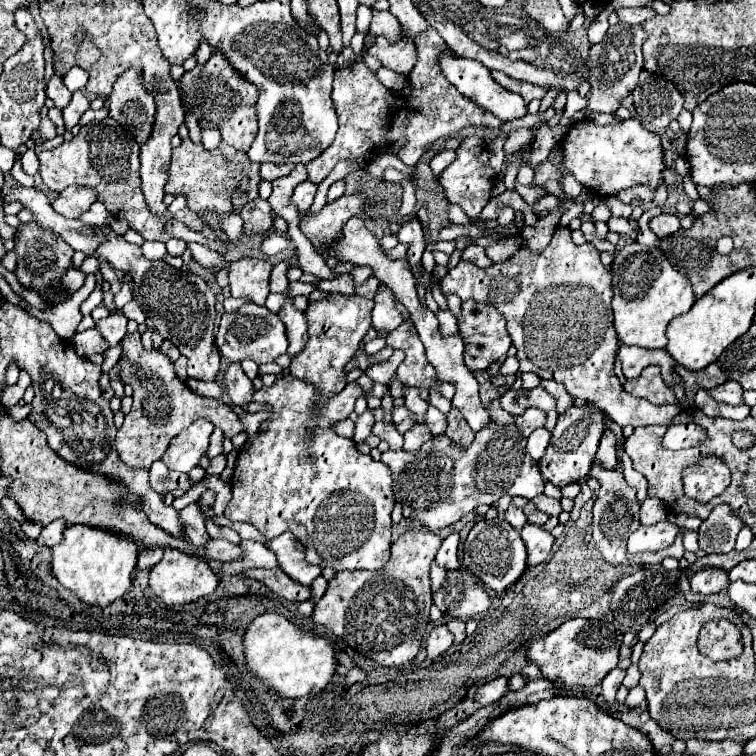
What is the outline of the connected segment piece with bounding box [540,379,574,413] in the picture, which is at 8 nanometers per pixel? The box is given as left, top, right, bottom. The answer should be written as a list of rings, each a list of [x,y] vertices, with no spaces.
[[[542,379],[540,385],[552,395],[552,397],[556,397],[556,403],[558,403],[558,413],[564,413],[568,407],[572,407],[574,405],[574,399],[566,393],[566,389],[560,385],[560,383],[556,383],[553,380],[545,380]]]

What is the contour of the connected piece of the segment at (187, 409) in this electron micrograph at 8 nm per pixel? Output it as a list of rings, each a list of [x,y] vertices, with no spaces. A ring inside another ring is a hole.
[[[140,333],[122,339],[124,353],[120,357],[120,377],[122,383],[132,385],[134,403],[126,415],[122,427],[116,435],[116,449],[120,459],[132,469],[150,469],[150,465],[164,455],[170,441],[186,429],[192,421],[204,417],[224,431],[224,437],[234,437],[244,431],[238,415],[220,399],[208,399],[188,389],[184,381],[178,379],[172,361],[158,349],[146,351],[140,343]]]

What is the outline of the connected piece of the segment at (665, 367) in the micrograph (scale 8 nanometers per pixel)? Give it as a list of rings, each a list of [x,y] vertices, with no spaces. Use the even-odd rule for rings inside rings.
[[[622,345],[618,351],[618,359],[622,363],[622,373],[626,379],[634,379],[648,365],[660,365],[665,383],[675,384],[685,390],[684,381],[672,369],[672,357],[666,349],[642,349],[642,347],[626,347]]]

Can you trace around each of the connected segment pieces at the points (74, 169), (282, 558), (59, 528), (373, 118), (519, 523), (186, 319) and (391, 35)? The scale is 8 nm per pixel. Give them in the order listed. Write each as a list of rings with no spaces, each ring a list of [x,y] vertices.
[[[112,117],[104,121],[92,121],[80,129],[76,137],[64,141],[52,151],[40,151],[40,177],[52,191],[64,191],[68,185],[86,185],[98,191],[98,199],[108,207],[112,217],[130,221],[130,227],[138,231],[146,241],[160,241],[166,243],[171,238],[183,239],[186,242],[204,244],[211,250],[220,254],[227,253],[227,247],[220,241],[209,240],[202,234],[190,230],[184,223],[177,219],[158,219],[150,213],[142,189],[140,189],[140,161],[138,161],[140,145],[118,121]]]
[[[290,531],[268,541],[268,549],[272,549],[276,553],[280,569],[302,585],[310,585],[322,573],[322,569],[318,565],[310,565],[306,561],[304,545],[300,545],[300,541]]]
[[[56,519],[52,521],[48,527],[42,529],[40,537],[38,537],[38,543],[40,545],[48,545],[48,547],[54,547],[56,543],[62,541],[62,531],[66,529],[66,521],[64,519]]]
[[[428,27],[424,33],[420,33],[414,39],[414,43],[418,49],[418,63],[416,63],[416,69],[412,69],[412,73],[408,75],[408,79],[414,87],[414,95],[410,99],[386,89],[376,79],[376,75],[372,71],[368,71],[368,67],[360,67],[360,63],[352,63],[350,67],[334,71],[332,101],[334,101],[334,107],[338,113],[340,129],[338,129],[336,141],[320,157],[305,165],[308,181],[319,185],[334,169],[334,165],[338,161],[354,159],[354,157],[370,159],[370,157],[374,157],[378,147],[384,149],[386,141],[388,143],[392,139],[396,141],[400,135],[408,137],[408,143],[398,151],[398,159],[406,165],[416,165],[418,159],[424,155],[424,151],[428,151],[438,139],[454,137],[464,127],[482,125],[482,127],[496,129],[502,125],[502,121],[498,117],[494,117],[480,105],[468,101],[444,77],[444,73],[440,69],[440,55],[452,53],[452,49],[448,49],[444,45],[444,39],[432,27]]]
[[[510,505],[506,511],[504,511],[504,517],[506,517],[506,521],[514,527],[514,529],[522,529],[524,527],[524,523],[526,523],[526,515],[522,513],[522,509],[518,509],[516,505]]]
[[[102,227],[100,233],[106,235],[106,243],[102,243],[96,251],[96,259],[108,261],[114,269],[126,271],[134,279],[134,299],[140,303],[148,321],[154,329],[168,341],[172,341],[184,357],[188,357],[188,377],[212,381],[220,373],[220,355],[214,345],[214,293],[208,283],[182,269],[174,269],[164,261],[148,261],[138,245],[130,245],[124,237],[118,237],[110,227]]]
[[[372,9],[372,21],[369,27],[370,37],[364,41],[364,46],[369,49],[375,43],[375,37],[384,35],[388,37],[388,41],[396,41],[400,39],[400,23],[394,19],[394,15],[390,11],[376,11]]]

